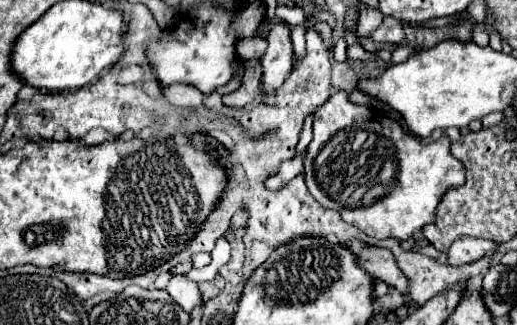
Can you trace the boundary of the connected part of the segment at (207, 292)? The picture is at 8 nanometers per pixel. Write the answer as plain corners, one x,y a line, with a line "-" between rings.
217,275
213,281
201,283
201,285
199,285
199,289
201,289
203,301
209,301
209,299
213,299
215,295
219,295
223,287
225,287
225,281
223,281
223,277
221,277
221,275

